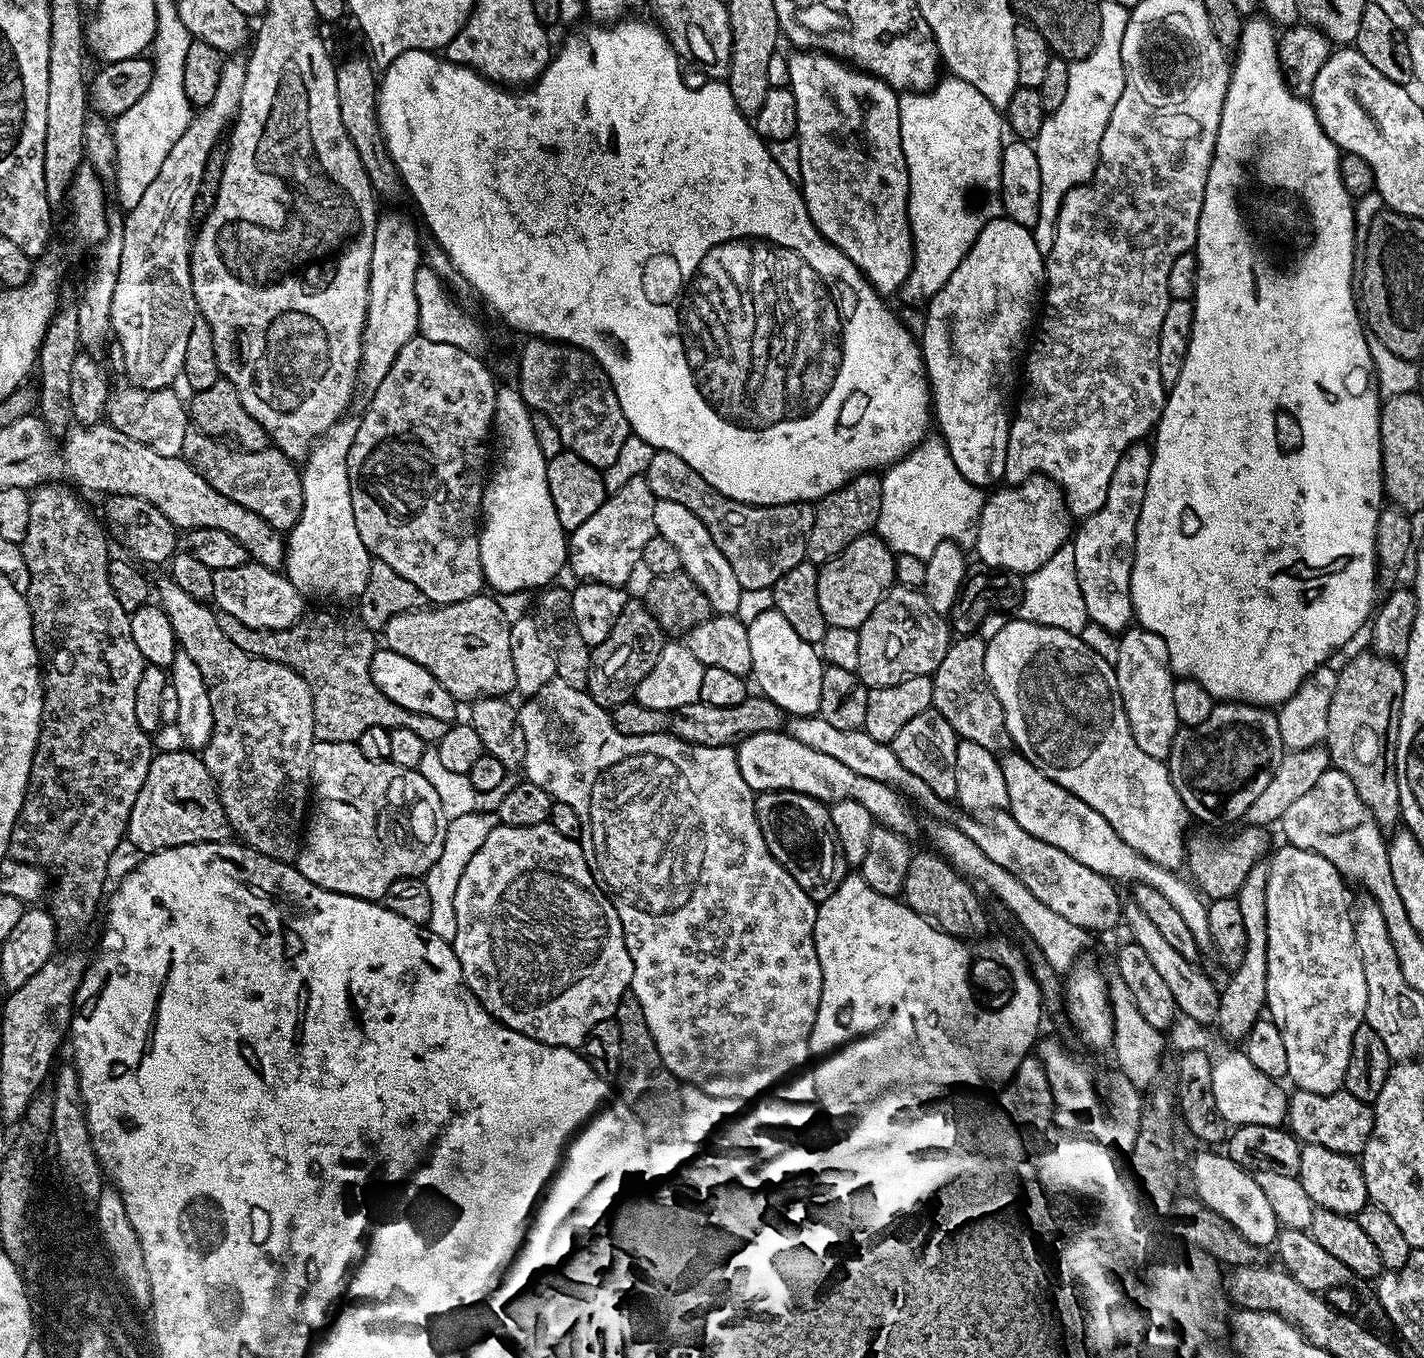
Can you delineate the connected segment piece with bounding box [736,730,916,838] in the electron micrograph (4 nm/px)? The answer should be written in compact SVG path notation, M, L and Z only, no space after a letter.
M759 731L758 734L744 737L736 749L742 778L753 793L784 789L804 793L827 804L838 800L858 801L883 827L892 828L909 838L915 837L916 818L904 804L903 795L893 785L857 774L839 762L838 758L811 749L785 731Z

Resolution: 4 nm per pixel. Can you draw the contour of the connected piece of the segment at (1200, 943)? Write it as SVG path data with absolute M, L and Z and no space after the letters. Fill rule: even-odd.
M1007 751L1000 761L1003 777L1006 779L1008 800L1006 810L1022 830L1056 846L1076 862L1081 862L1082 866L1088 866L1090 870L1097 871L1108 880L1113 882L1132 880L1131 882L1136 884L1145 884L1158 890L1158 894L1169 899L1174 910L1178 910L1178 914L1186 918L1186 927L1189 928L1190 934L1194 934L1197 949L1201 953L1213 951L1208 904L1205 897L1183 875L1180 877L1178 873L1172 872L1176 870L1171 867L1138 854L1134 846L1126 846L1126 842L1118 838L1114 826L1110 826L1110 822L1106 822L1106 818L1103 818L1098 810L1087 806L1086 802L1070 794L1064 787L1058 786L1019 752Z

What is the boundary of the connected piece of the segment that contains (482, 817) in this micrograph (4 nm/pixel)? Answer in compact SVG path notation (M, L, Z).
M497 811L469 812L469 814L449 819L442 854L439 855L434 866L429 868L426 875L430 892L430 918L426 926L434 934L438 934L438 938L449 942L454 938L456 933L454 894L458 890L458 881L462 878L462 870L466 870L466 862L470 862L470 858L474 858L478 846L482 846L482 842L486 842L490 830L498 827L498 823Z

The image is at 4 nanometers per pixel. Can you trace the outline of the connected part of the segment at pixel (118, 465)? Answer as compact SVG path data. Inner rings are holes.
M107 422L73 427L63 440L67 479L77 489L85 493L137 496L158 506L158 510L162 510L162 514L166 514L177 529L214 526L214 530L226 530L230 538L238 538L238 542L246 546L249 557L263 568L279 569L283 565L285 537L258 518L254 510L246 510L246 506L230 502L226 494L218 494L218 490L214 490L214 486L210 486L210 482L206 482L206 478L202 478L202 474L198 474L198 470L194 470L194 466L187 464L180 456L158 454L158 450L150 450L150 446L130 438L125 432L119 432Z

